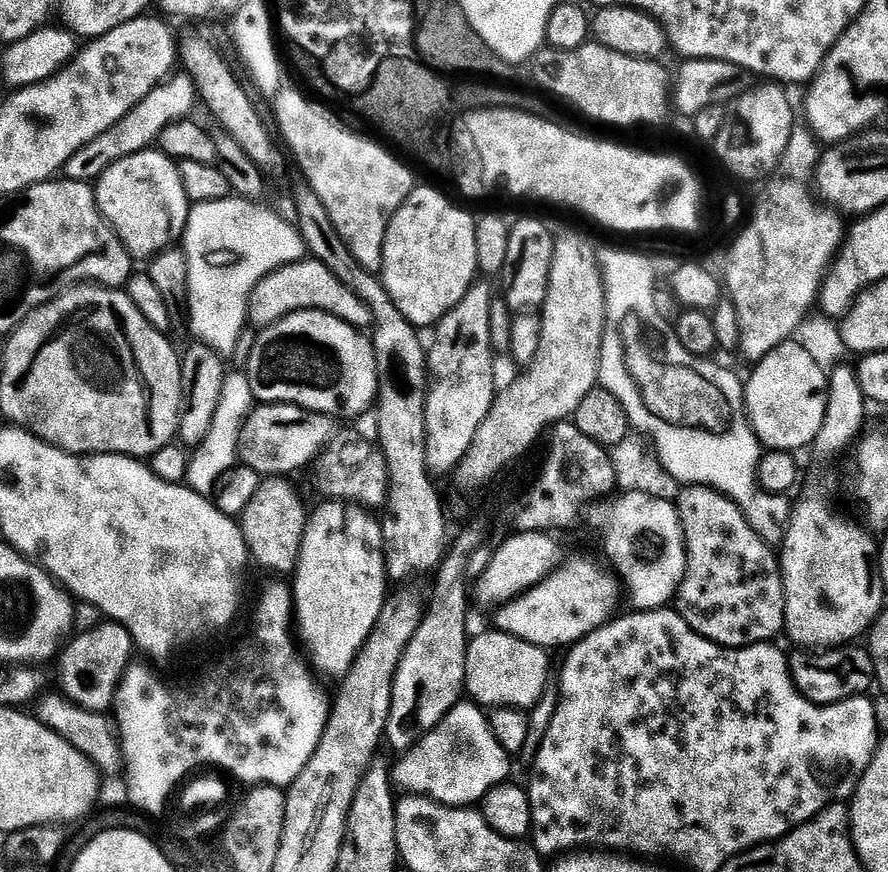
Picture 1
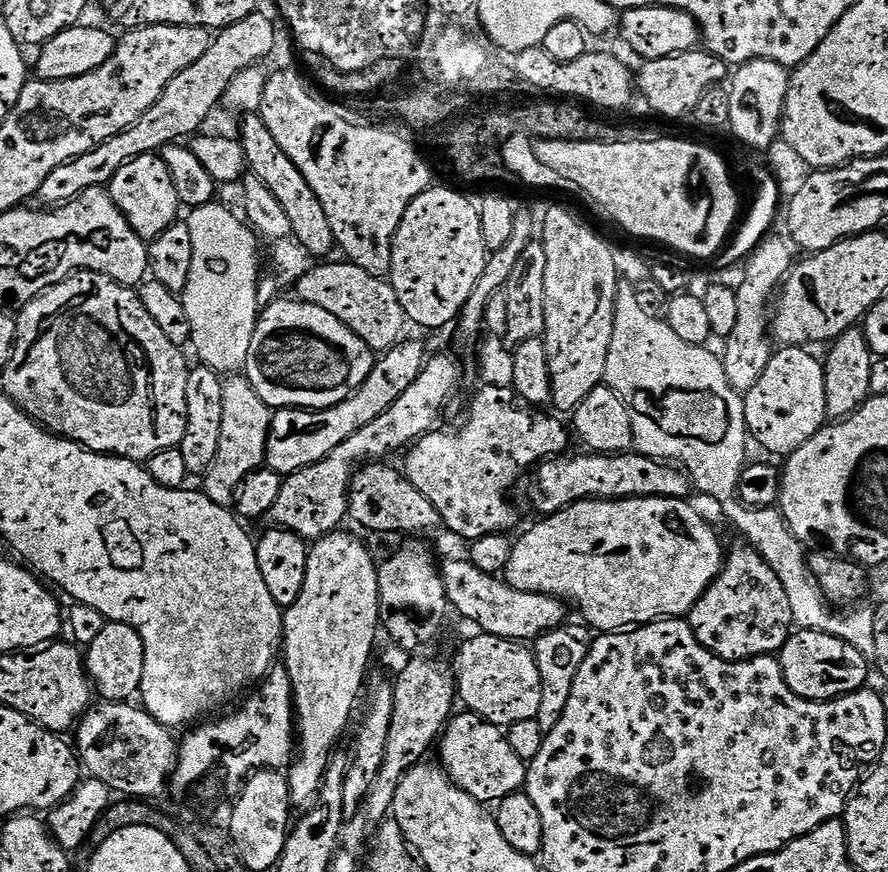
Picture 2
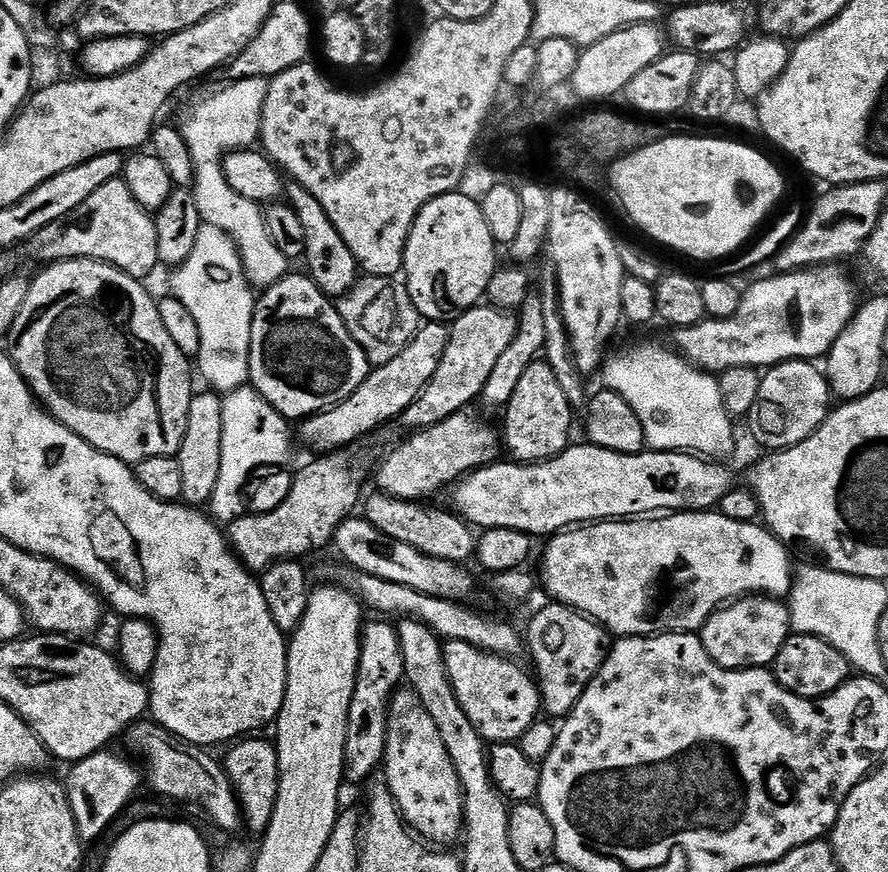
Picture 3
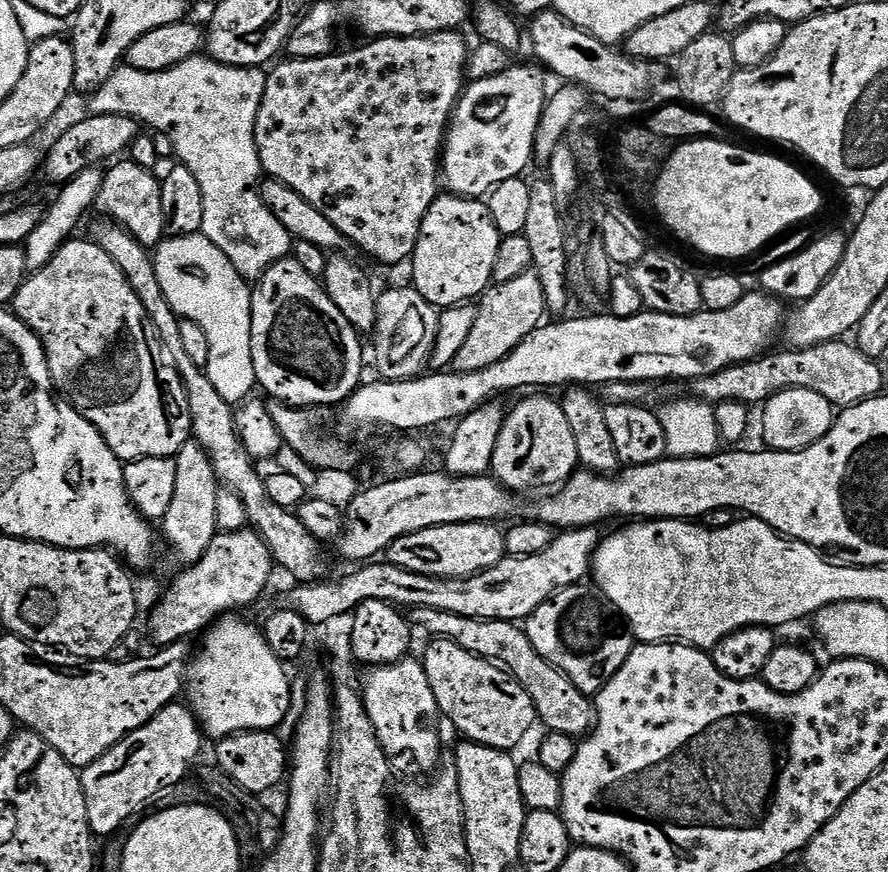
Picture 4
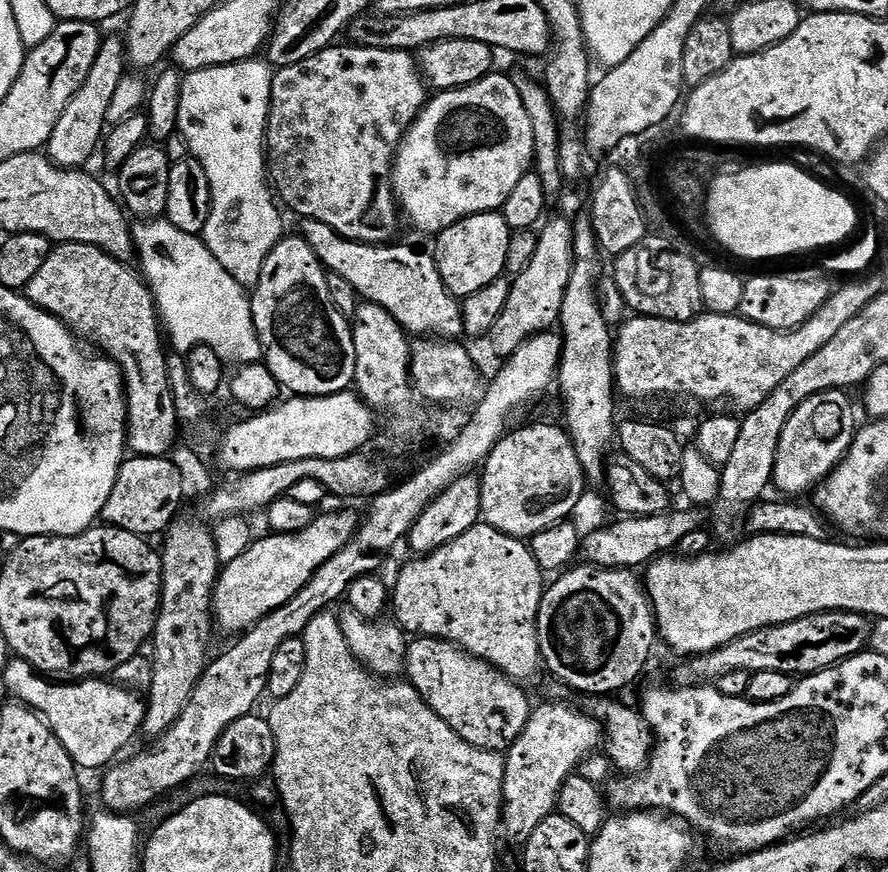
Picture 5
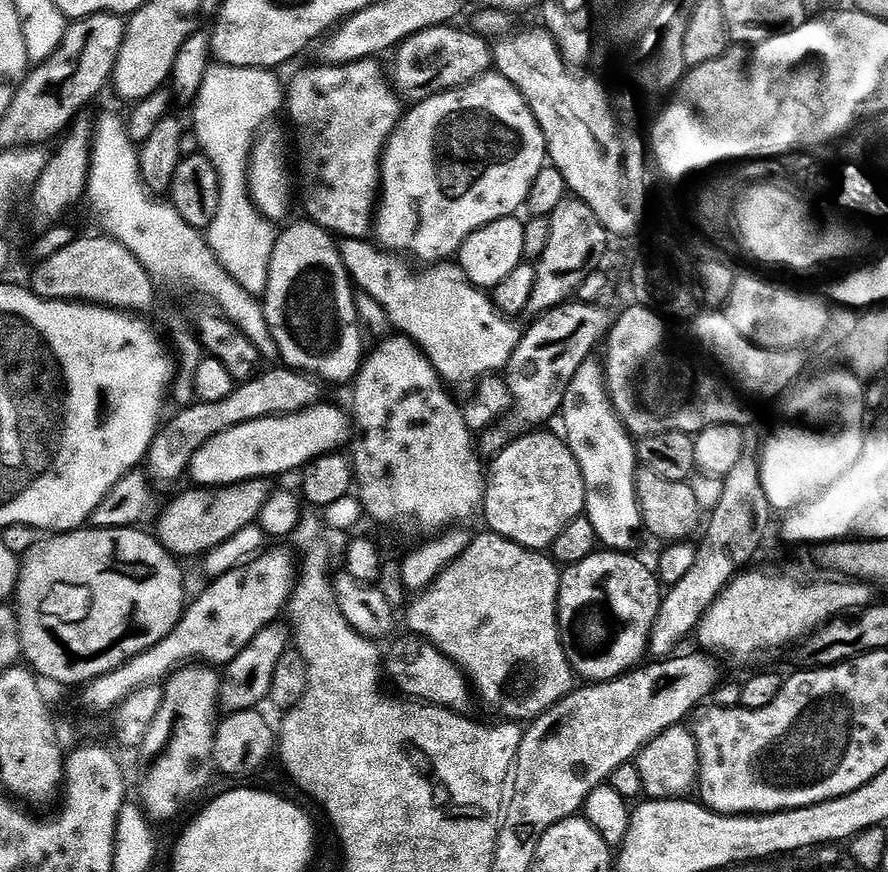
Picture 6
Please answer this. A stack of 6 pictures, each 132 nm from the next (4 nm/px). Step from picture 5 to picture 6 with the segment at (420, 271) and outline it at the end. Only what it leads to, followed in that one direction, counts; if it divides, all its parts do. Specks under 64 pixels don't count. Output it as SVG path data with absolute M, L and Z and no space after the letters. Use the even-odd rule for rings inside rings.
M344 238L338 247L348 275L388 315L397 333L416 344L434 366L445 385L475 385L485 376L500 374L521 338L511 319L495 305L493 297L468 281L459 263L428 266L421 276L407 276L397 257L368 245L364 238Z

